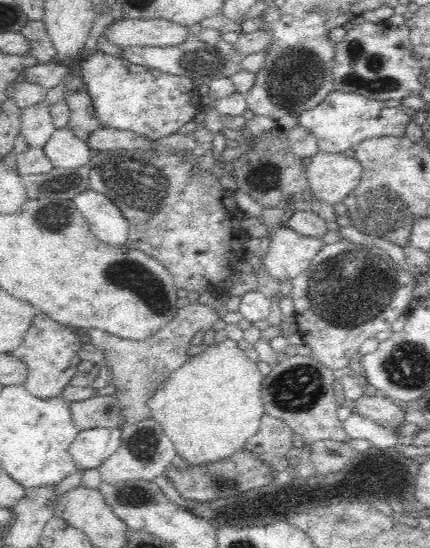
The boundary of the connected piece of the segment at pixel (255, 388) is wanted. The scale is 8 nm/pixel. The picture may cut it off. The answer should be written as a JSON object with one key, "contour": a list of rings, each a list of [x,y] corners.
{"contour":[[[225,339],[220,343],[215,342],[208,345],[204,353],[192,356],[186,365],[172,373],[172,377],[164,381],[154,397],[147,401],[151,417],[162,426],[186,466],[198,467],[228,461],[234,453],[240,453],[248,439],[252,439],[261,428],[261,417],[265,411],[261,400],[264,377],[259,371],[260,366],[248,360],[236,341]]]}

